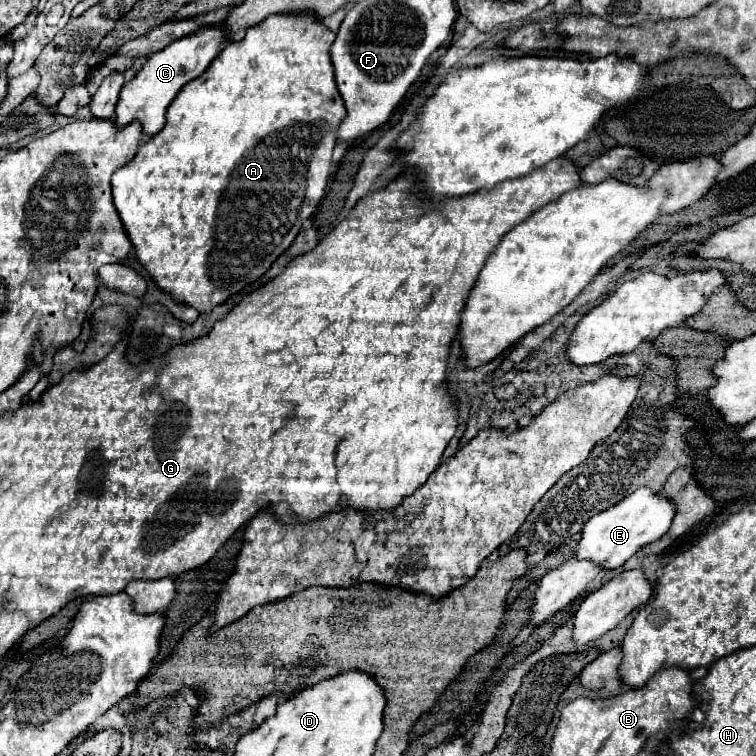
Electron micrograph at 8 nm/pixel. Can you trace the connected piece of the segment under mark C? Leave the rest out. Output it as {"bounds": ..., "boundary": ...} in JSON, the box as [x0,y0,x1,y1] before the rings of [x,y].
{"bounds":[115,22,229,136],"boundary":[[[225,22],[205,26],[193,34],[187,34],[183,40],[175,40],[163,50],[155,52],[149,56],[149,60],[143,64],[143,68],[137,72],[137,76],[127,82],[121,90],[117,110],[115,110],[115,120],[117,126],[125,126],[133,120],[139,120],[143,126],[143,132],[153,136],[165,126],[165,112],[167,106],[173,102],[177,92],[191,82],[193,78],[201,76],[209,62],[223,50],[223,46],[229,42],[229,28]]]}

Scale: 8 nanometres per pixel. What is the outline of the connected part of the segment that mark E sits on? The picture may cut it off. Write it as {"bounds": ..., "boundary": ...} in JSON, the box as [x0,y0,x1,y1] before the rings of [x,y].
{"bounds":[577,486,673,570],"boundary":[[[647,486],[637,488],[633,494],[609,506],[601,514],[595,514],[589,522],[585,522],[581,530],[581,540],[577,546],[577,558],[587,558],[599,562],[603,568],[615,570],[621,568],[639,548],[659,540],[673,522],[673,502],[665,498],[661,492],[653,492]]]}

